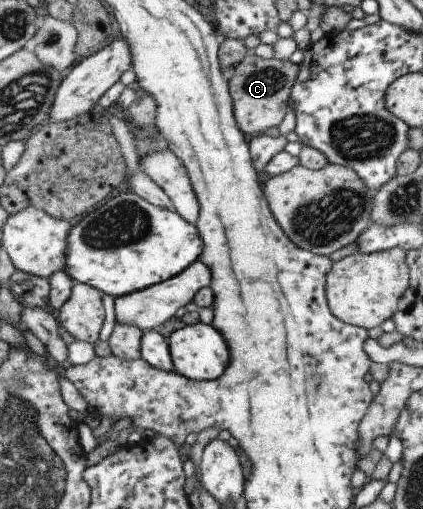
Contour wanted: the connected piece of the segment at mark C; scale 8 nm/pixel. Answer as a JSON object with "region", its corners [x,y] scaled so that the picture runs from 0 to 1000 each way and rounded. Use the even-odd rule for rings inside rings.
{"region":[[[598,104],[579,112],[579,120],[556,136],[551,151],[541,157],[560,246],[579,265],[615,267],[631,261],[641,250],[667,251],[664,242],[678,226],[678,208],[702,151],[707,126],[686,118],[650,112],[622,116]]]}

